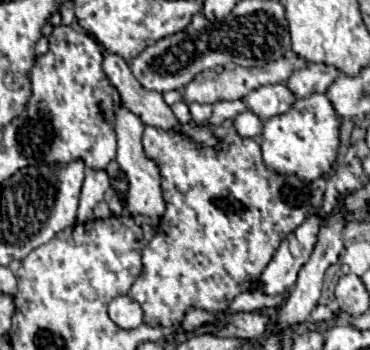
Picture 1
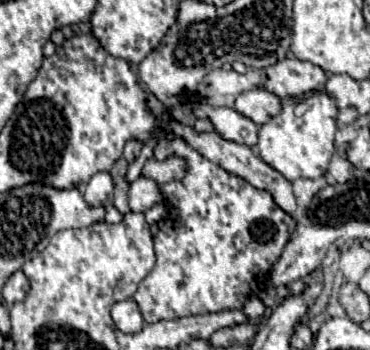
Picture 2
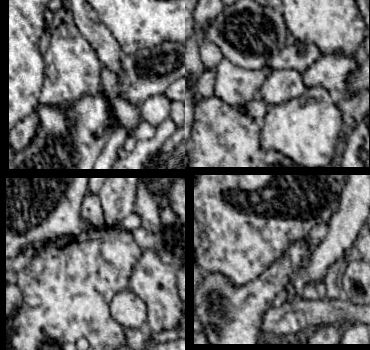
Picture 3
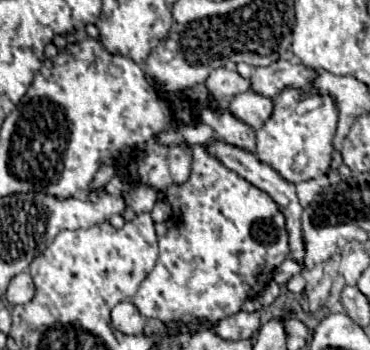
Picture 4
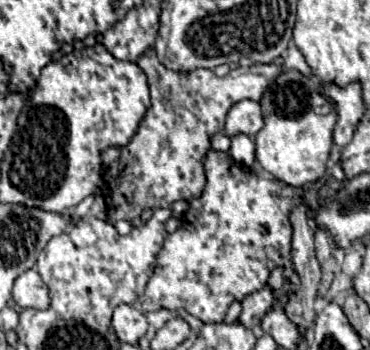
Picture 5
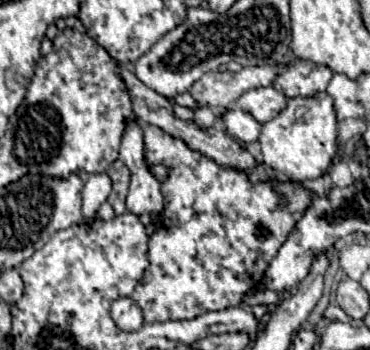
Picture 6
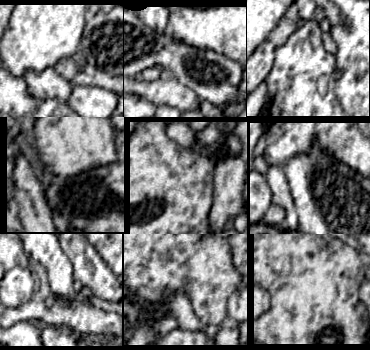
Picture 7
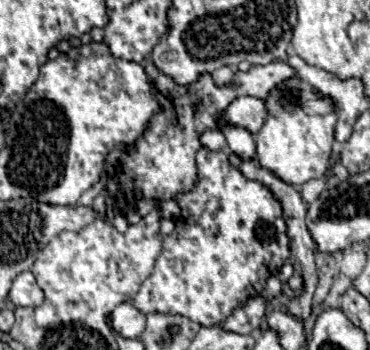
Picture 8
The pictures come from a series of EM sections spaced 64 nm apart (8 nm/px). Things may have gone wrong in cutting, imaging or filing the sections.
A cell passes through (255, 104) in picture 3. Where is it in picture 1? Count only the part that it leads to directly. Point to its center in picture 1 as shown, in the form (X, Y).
(248, 124)

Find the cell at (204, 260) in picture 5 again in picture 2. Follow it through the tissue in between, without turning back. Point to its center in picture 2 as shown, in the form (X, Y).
(216, 248)

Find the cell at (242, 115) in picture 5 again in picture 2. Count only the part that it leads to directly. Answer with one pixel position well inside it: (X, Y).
(259, 104)

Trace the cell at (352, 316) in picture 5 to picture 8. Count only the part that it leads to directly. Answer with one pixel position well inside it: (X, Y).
(356, 307)

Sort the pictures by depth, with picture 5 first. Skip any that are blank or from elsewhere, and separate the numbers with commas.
5, 8, 4, 2, 6, 1, 7, 3

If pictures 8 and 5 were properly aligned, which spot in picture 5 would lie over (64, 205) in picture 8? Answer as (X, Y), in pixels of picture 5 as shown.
(64, 205)

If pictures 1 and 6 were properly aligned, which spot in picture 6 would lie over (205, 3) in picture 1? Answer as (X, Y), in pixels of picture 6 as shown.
(205, 3)

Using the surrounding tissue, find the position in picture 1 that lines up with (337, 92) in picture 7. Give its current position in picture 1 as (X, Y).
(30, 93)

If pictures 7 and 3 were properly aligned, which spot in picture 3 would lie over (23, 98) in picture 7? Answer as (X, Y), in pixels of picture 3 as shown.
(344, 85)

